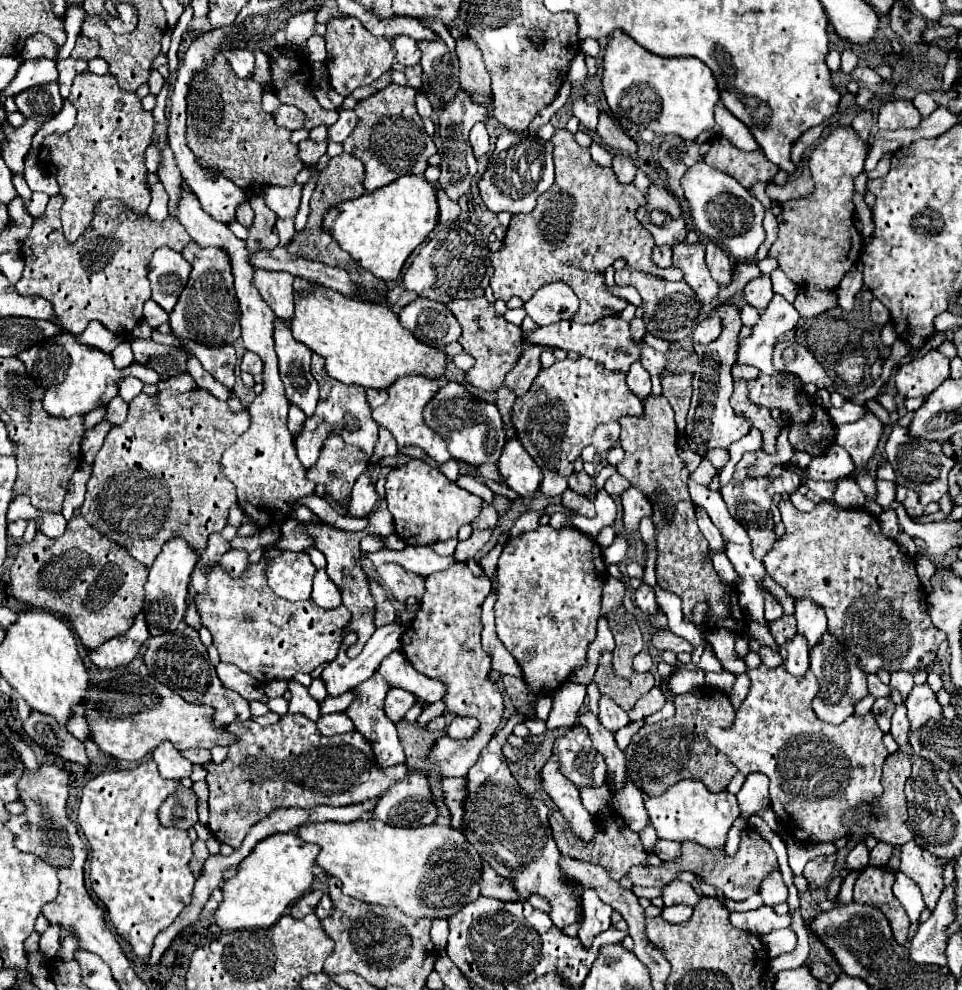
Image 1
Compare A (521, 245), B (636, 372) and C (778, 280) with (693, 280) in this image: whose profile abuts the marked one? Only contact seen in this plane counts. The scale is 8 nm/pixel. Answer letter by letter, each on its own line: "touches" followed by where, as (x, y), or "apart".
A: touches (680, 269)
B: apart
C: apart

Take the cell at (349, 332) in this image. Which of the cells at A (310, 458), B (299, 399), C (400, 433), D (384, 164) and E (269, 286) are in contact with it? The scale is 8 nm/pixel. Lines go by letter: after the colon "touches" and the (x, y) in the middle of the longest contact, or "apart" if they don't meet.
A: touches (331, 376)
B: touches (298, 340)
C: touches (415, 373)
D: apart
E: touches (293, 309)

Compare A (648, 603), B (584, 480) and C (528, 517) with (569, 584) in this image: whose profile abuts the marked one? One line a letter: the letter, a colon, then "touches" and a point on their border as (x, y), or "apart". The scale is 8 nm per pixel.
A: apart
B: apart
C: touches (526, 532)

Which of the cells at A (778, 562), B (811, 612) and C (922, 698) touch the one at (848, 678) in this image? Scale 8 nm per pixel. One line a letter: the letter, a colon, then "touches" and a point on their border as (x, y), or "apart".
A: touches (847, 649)
B: touches (818, 641)
C: apart

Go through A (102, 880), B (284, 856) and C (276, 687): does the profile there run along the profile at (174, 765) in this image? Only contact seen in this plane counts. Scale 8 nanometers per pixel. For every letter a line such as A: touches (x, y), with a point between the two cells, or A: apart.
A: touches (159, 771)
B: apart
C: apart

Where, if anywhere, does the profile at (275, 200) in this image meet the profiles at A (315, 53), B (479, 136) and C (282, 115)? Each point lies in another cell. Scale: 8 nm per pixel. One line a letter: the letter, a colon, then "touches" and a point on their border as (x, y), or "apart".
A: apart
B: apart
C: apart

